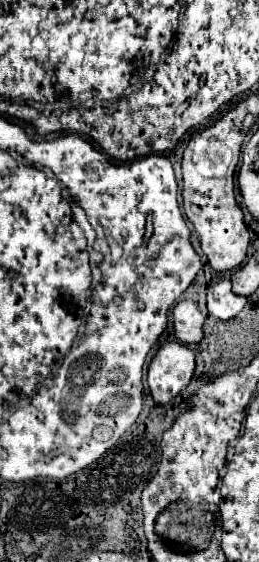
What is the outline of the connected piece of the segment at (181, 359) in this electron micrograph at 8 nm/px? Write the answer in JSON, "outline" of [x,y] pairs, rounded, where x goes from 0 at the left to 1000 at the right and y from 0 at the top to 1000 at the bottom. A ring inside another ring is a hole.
{"outline":[[[645,609],[575,648],[568,680],[598,719],[637,722],[683,708],[753,662],[753,630],[691,609]]]}

